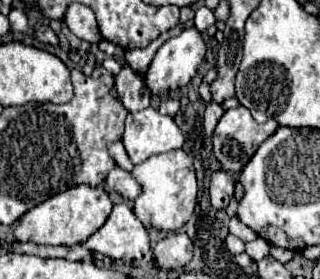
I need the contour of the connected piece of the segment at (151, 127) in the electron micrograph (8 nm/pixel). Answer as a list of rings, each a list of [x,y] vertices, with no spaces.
[[[147,107],[137,113],[127,113],[121,141],[131,161],[139,165],[153,155],[181,149],[185,137],[169,115]]]

